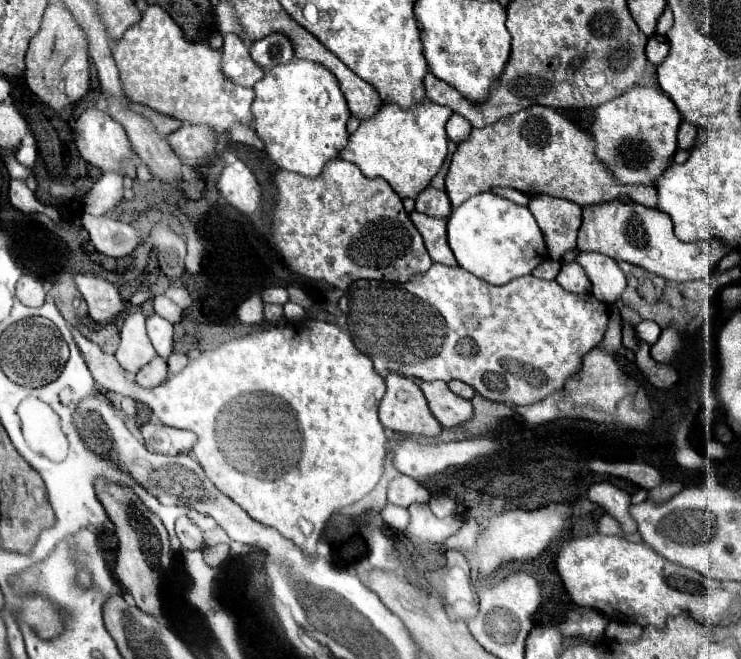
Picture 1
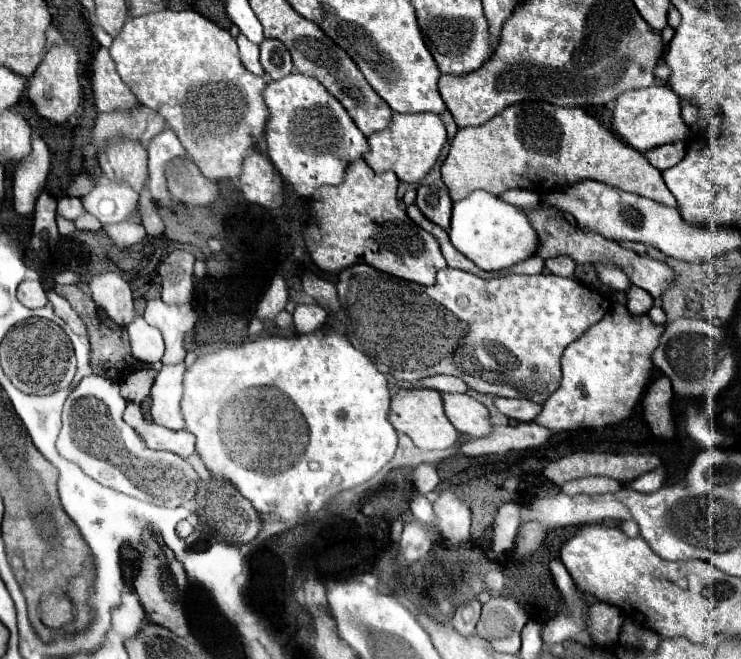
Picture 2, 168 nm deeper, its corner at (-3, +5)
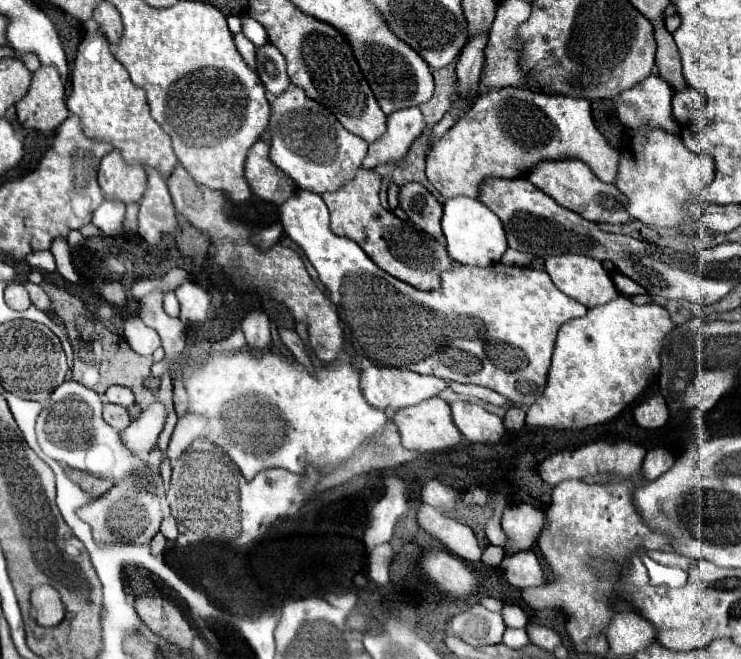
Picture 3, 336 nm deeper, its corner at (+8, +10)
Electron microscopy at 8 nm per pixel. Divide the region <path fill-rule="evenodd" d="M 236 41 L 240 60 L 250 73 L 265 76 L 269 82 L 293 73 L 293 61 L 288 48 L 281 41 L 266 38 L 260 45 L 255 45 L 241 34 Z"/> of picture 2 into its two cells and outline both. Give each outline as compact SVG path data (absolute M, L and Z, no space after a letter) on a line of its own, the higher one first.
M238 35L236 38L240 60L246 67L246 70L250 71L254 75L265 76L265 71L262 68L262 64L259 61L259 45L255 45L252 41L249 41L245 35Z
M266 38L259 46L259 61L269 82L293 73L293 61L284 43Z

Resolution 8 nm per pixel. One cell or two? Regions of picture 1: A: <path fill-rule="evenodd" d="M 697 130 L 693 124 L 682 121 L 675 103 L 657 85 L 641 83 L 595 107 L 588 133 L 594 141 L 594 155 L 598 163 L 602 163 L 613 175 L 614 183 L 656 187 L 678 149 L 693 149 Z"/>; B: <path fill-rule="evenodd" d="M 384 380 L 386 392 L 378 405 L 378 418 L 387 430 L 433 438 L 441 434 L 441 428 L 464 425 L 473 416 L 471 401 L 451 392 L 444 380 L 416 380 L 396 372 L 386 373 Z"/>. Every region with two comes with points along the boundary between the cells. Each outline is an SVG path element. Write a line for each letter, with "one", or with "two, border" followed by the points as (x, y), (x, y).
A: two, border (682, 121), (678, 125), (677, 130), (678, 148)
B: two, border (417, 380), (418, 387), (424, 396), (428, 409), (444, 426)

